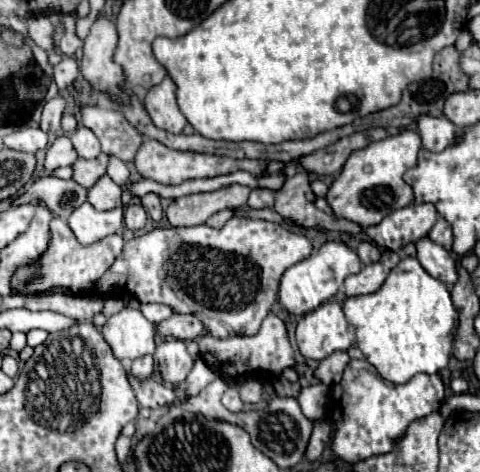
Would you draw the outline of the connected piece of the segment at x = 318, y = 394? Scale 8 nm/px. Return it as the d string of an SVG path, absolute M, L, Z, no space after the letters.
M316 383L316 385L308 385L302 387L298 393L298 403L302 407L302 413L312 419L318 421L324 417L326 413L326 403L328 403L328 387L324 383Z

